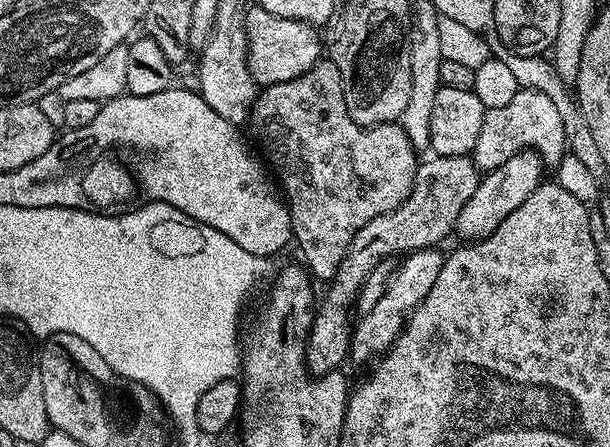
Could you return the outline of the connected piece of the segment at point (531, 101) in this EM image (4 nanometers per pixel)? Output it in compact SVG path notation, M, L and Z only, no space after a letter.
M519 89L508 105L487 111L484 125L480 125L480 137L476 137L472 158L479 172L485 173L504 165L508 157L527 149L538 152L546 165L560 162L562 154L566 155L568 151L564 122L555 102L538 90Z

